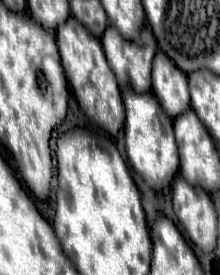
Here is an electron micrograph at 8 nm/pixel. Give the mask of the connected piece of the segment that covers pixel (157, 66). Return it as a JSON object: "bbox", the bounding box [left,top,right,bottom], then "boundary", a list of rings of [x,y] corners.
{"bbox":[153,50,189,118],"boundary":[[[161,50],[155,54],[153,60],[153,94],[159,98],[163,110],[175,118],[189,108],[189,86],[187,74],[167,58]]]}

